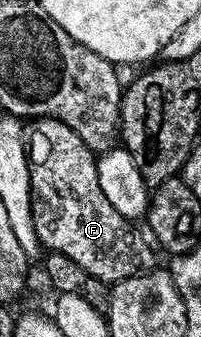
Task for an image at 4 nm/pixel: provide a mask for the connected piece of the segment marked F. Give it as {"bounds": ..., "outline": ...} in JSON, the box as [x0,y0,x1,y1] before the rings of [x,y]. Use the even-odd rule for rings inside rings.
{"bounds":[24,117,154,283],"outline":[[[54,117],[30,120],[24,130],[24,144],[30,165],[34,231],[46,250],[75,259],[83,271],[106,283],[154,268],[154,246],[148,240],[145,242],[132,229],[134,226],[108,203],[99,187],[93,151],[65,123]]]}

